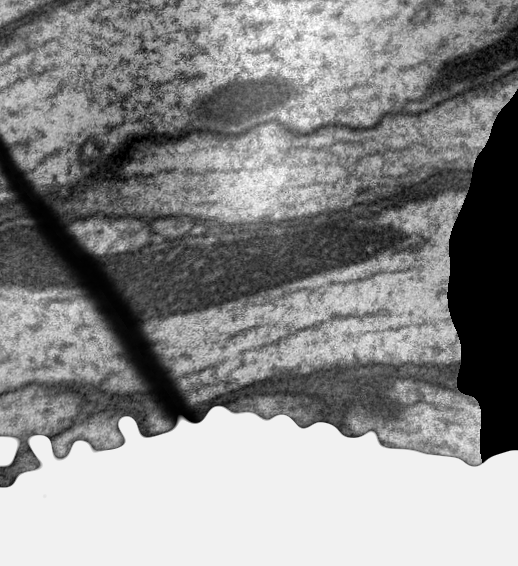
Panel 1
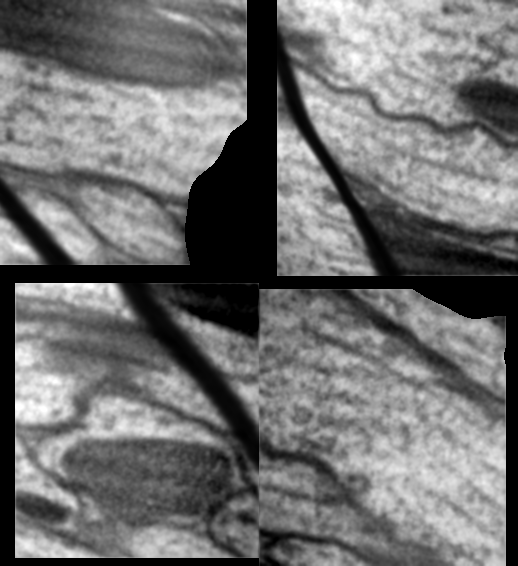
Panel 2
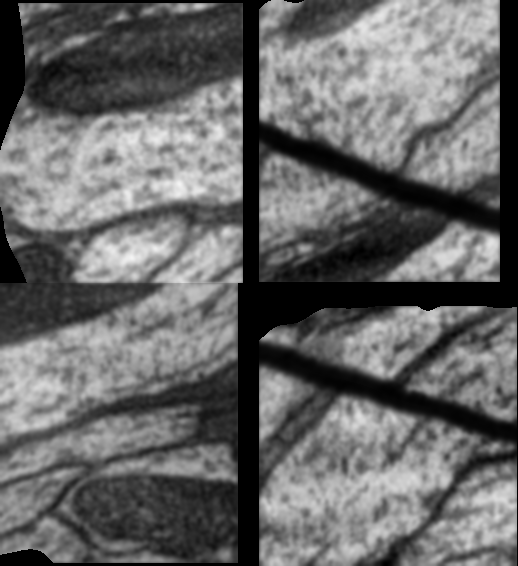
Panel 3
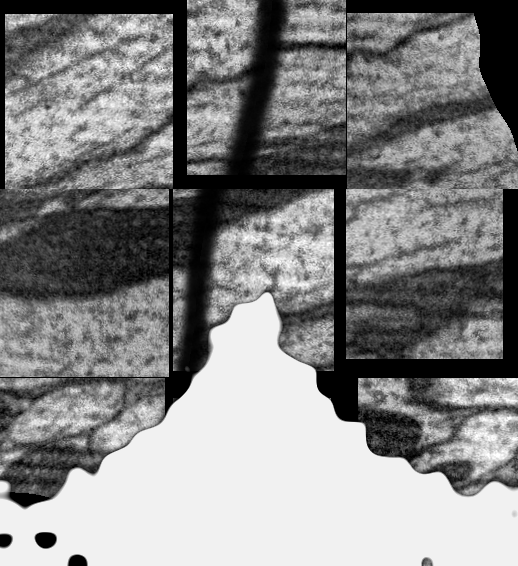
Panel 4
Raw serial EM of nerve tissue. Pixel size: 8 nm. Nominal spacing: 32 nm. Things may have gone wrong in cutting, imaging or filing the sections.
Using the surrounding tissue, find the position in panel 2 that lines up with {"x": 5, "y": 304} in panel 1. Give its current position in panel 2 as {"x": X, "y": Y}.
{"x": 185, "y": 109}

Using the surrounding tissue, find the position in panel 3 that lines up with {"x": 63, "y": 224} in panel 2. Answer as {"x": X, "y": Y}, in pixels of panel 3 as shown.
{"x": 184, "y": 267}

